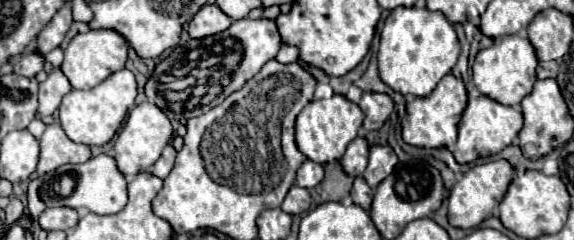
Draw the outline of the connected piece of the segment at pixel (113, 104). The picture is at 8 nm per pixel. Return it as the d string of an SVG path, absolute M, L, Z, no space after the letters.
M128 69L112 73L108 79L104 79L100 85L92 89L72 89L62 97L60 103L60 125L66 131L66 135L74 143L84 143L84 145L106 145L116 131L120 129L128 109L134 105L136 99L136 79L134 73Z

